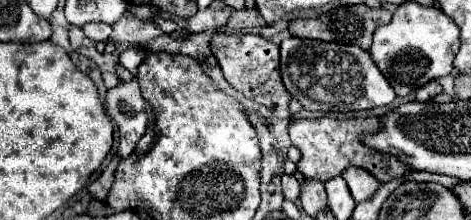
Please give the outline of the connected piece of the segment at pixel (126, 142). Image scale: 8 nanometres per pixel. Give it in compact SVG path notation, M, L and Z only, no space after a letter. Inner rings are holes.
M133 79L131 83L109 89L105 97L105 107L111 119L119 127L117 157L119 161L123 161L133 153L137 141L145 135L145 129L149 123L145 101L141 97L137 80Z

